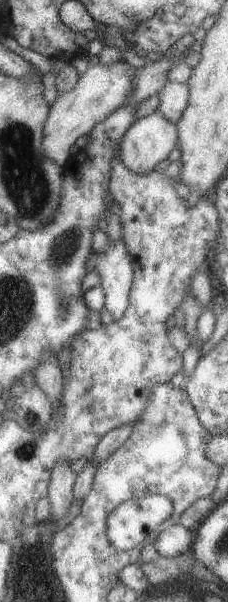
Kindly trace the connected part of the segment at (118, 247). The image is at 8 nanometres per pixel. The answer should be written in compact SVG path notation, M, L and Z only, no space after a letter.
M122 241L109 242L100 253L92 253L87 268L94 268L100 276L104 302L97 312L101 325L115 322L126 309L133 274L125 245Z

